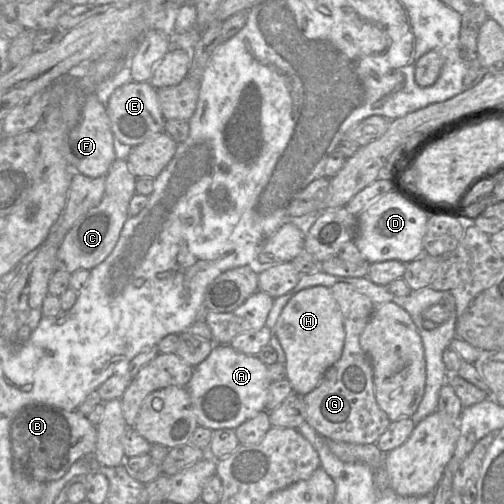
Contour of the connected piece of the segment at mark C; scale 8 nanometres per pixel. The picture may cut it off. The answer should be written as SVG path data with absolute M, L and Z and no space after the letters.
M117 158L105 176L105 192L99 205L83 215L60 243L57 252L57 270L69 273L77 270L91 271L109 256L129 218L129 203L136 193L136 181L137 177L127 160Z

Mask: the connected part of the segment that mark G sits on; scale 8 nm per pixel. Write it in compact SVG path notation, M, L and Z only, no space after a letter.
M339 282L330 288L341 310L345 341L340 359L324 374L317 388L302 396L306 422L321 436L351 444L376 444L391 421L378 406L375 397L373 368L360 346L360 336L368 324L376 305L354 286Z

